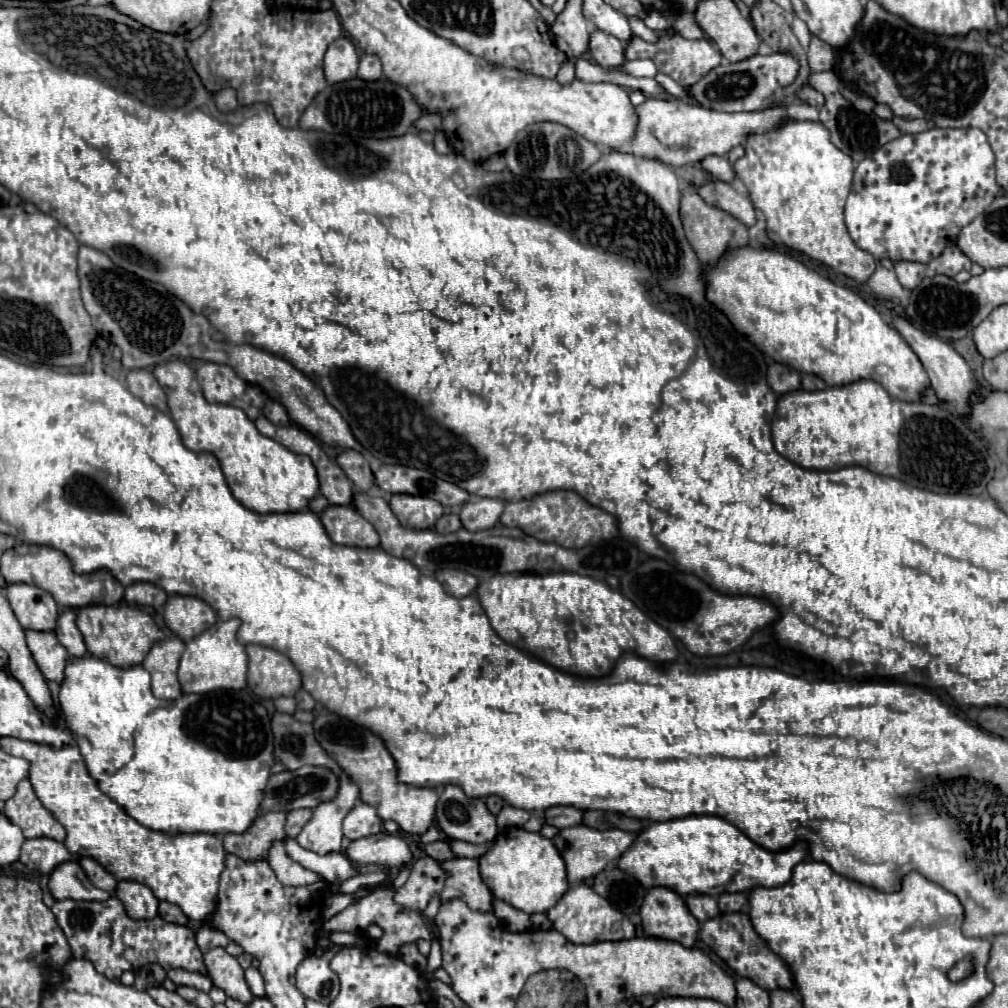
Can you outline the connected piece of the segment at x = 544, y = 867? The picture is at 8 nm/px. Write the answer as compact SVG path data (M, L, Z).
M514 826L502 828L490 850L476 860L480 864L480 876L484 876L484 884L492 888L492 894L526 914L546 912L568 890L566 864L562 856L552 840L540 836L538 832L526 832L524 828Z

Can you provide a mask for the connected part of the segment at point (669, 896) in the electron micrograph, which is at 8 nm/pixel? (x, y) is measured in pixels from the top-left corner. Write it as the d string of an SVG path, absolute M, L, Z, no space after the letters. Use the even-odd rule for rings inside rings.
M652 888L640 908L646 936L674 940L686 948L696 944L698 920L688 912L684 900L668 888Z

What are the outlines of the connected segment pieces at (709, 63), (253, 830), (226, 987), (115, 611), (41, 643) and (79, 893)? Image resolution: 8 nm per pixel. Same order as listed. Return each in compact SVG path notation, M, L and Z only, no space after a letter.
M660 32L658 34L658 40L654 44L652 42L644 42L638 36L632 36L632 40L628 40L628 44L624 48L626 48L624 50L626 60L650 58L650 60L654 60L654 64L656 64L656 68L660 72L668 74L672 80L676 80L682 86L696 84L704 74L708 74L712 68L716 68L720 64L720 60L722 60L720 50L708 38L702 38L702 40L686 40L680 34L676 34L676 32Z
M286 812L260 814L242 834L224 834L224 850L244 860L266 858L272 840L284 840Z
M212 948L204 952L204 964L214 986L222 988L226 996L240 1000L242 1004L250 1002L254 996L244 980L244 970L234 956L230 956L224 948Z
M128 604L84 606L78 612L76 624L84 636L84 644L86 644L88 652L118 668L130 668L130 666L142 664L142 660L148 654L148 650L152 648L152 644L164 638L162 630L154 624L154 620L144 610Z
M26 632L26 642L32 652L34 662L38 664L46 680L62 682L64 666L70 656L66 648L58 642L56 634L54 632Z
M64 862L52 874L48 888L56 900L108 900L110 892L104 892L90 884L78 862Z

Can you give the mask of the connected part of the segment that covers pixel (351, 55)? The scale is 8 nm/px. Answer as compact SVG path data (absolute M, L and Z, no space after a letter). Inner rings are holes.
M348 36L336 38L324 56L324 74L330 84L350 80L358 70L358 52Z

